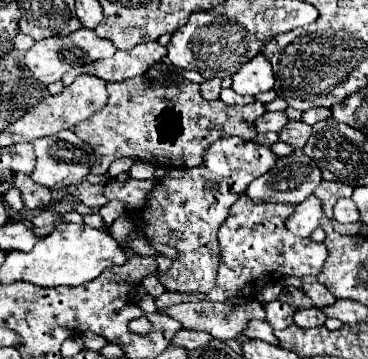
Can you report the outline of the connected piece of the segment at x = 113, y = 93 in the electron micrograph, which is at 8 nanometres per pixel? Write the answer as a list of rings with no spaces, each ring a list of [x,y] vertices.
[[[137,75],[135,79],[121,83],[107,83],[107,91],[109,103],[91,119],[73,127],[75,135],[95,149],[95,163],[91,167],[93,175],[105,175],[109,165],[121,157],[139,159],[165,169],[197,167],[213,141],[229,135],[247,141],[253,139],[257,135],[253,123],[265,113],[263,103],[259,101],[241,107],[229,107],[219,99],[205,101],[197,93],[197,85],[189,81],[159,87],[145,79],[145,75]]]

